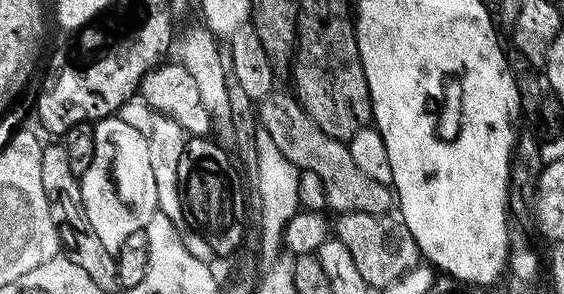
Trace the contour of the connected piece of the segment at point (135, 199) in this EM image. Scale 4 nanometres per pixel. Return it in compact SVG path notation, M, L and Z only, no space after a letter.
M117 115L95 122L94 155L90 167L86 167L80 176L80 190L90 227L94 227L106 251L119 254L122 243L126 243L130 235L144 231L160 207L158 186L154 184L154 170L150 167L147 136L122 123Z

